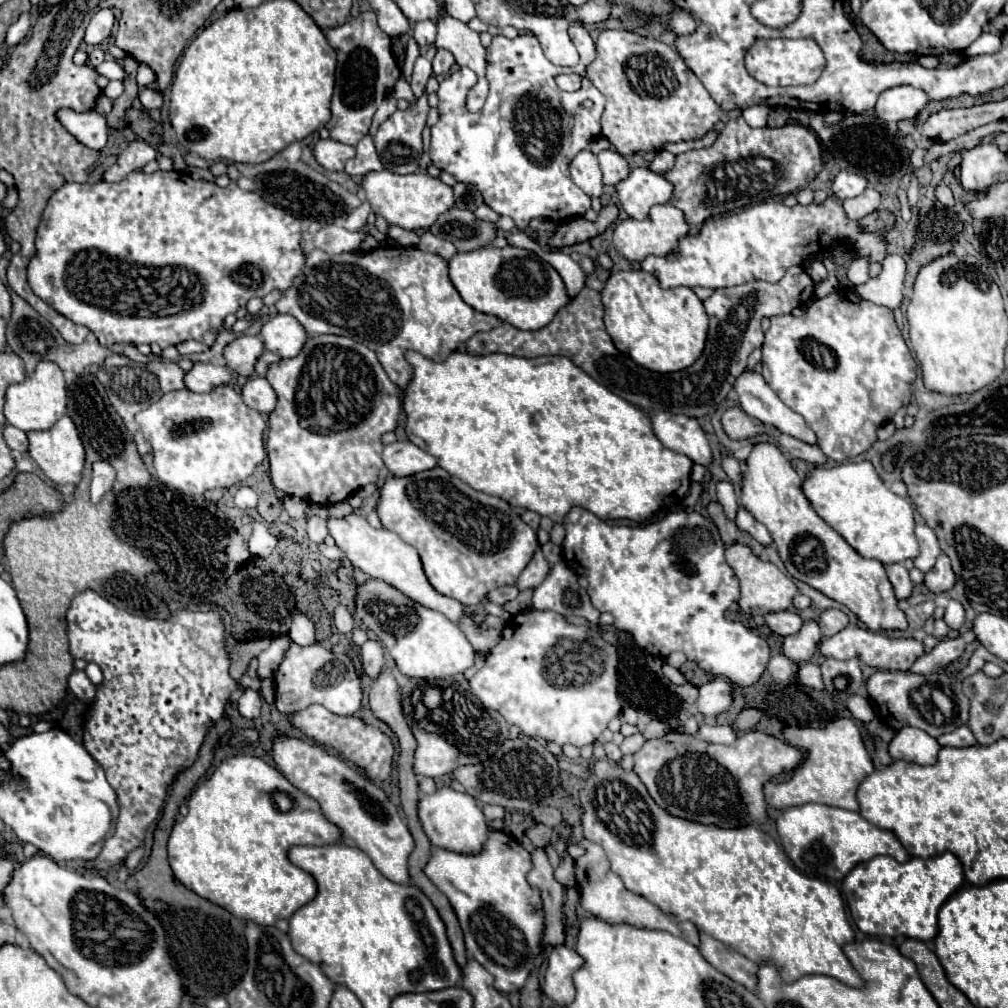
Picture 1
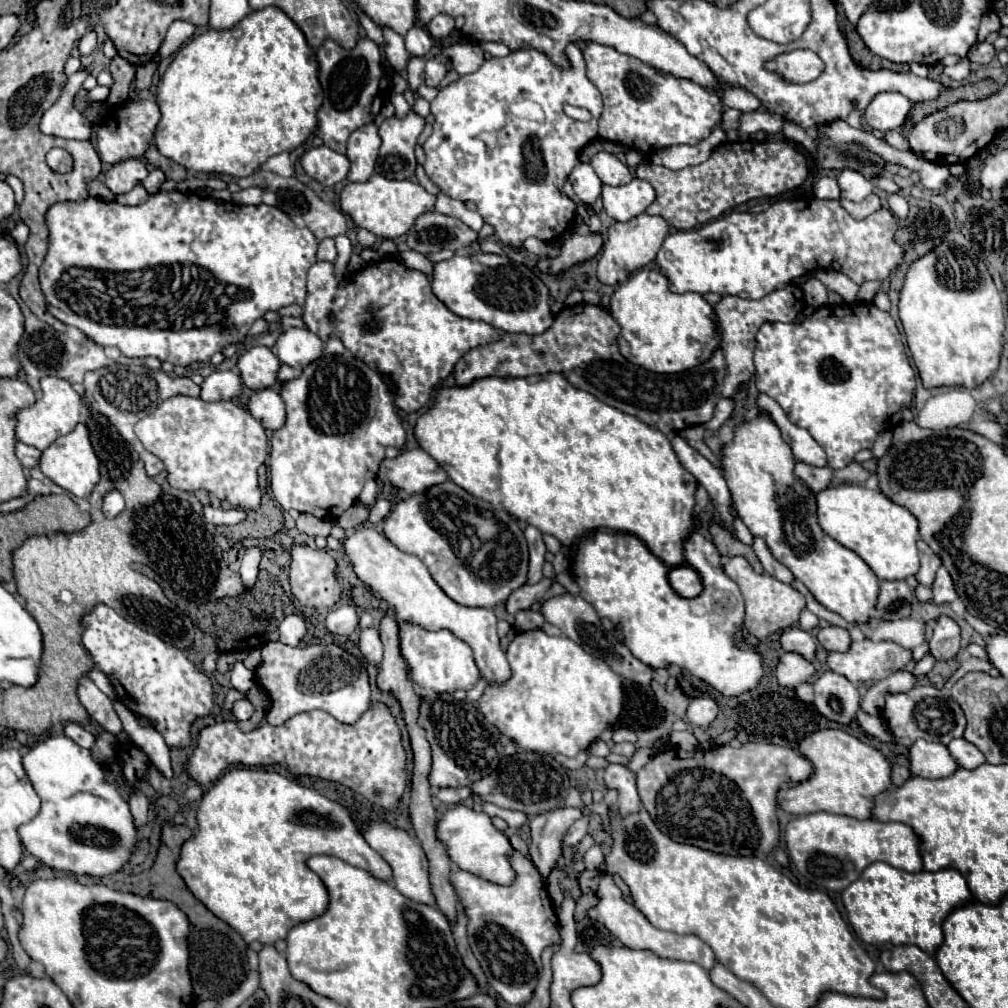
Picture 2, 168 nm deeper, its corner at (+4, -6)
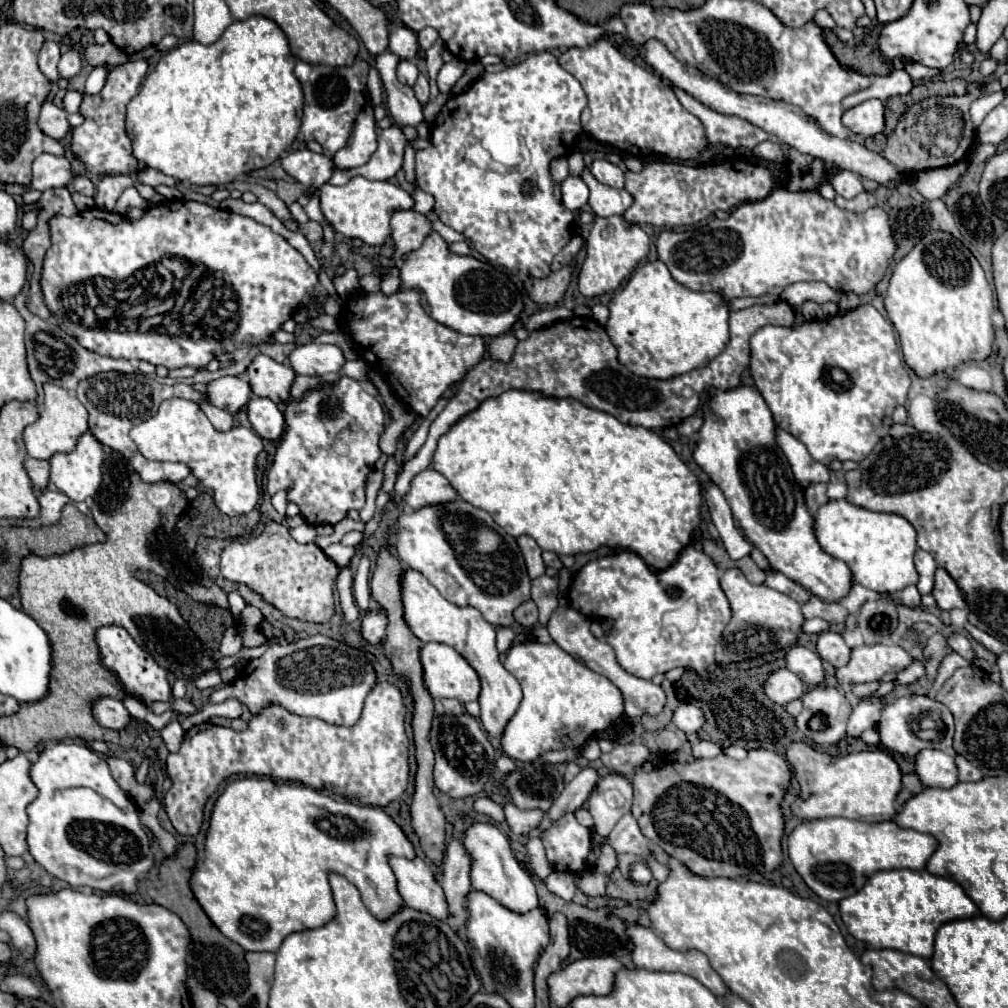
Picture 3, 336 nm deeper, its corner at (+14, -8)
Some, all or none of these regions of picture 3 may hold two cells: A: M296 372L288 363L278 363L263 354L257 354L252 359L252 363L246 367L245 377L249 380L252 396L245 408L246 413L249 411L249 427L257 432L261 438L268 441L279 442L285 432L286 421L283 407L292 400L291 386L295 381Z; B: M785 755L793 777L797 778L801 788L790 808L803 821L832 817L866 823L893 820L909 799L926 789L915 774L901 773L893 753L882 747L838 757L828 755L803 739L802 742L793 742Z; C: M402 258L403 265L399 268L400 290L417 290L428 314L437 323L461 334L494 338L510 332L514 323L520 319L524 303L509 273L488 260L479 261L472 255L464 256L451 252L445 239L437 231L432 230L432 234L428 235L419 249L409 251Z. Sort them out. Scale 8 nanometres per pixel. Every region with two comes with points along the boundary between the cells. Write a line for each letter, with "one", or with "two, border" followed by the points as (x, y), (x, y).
A: two, border (252, 394), (270, 398), (282, 407)
B: two, border (904, 775), (901, 778), (900, 791), (895, 797), (895, 808), (897, 810)
C: one

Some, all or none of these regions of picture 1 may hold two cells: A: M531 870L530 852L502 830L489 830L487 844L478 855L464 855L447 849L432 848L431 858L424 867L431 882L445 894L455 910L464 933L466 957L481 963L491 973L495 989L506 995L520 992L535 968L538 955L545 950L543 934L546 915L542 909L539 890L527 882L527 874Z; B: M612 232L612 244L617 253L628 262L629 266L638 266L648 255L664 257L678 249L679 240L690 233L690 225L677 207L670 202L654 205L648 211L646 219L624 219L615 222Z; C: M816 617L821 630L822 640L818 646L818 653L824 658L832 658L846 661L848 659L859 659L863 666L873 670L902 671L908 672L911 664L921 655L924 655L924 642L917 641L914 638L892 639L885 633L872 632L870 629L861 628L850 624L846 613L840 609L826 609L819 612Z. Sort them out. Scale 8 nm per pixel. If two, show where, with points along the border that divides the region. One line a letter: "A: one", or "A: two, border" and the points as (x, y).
A: one
B: one
C: two, border (849, 624), (835, 634), (822, 638)

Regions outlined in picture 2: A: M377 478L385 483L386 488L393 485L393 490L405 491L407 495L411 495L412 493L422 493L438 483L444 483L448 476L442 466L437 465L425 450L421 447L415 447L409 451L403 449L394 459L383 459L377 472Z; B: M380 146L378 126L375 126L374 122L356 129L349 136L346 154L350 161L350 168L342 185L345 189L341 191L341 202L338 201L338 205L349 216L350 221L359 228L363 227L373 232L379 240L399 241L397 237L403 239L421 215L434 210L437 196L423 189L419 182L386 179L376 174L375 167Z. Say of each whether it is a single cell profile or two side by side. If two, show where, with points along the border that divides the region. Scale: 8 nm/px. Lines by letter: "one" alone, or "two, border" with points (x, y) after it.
A: one
B: two, border (375, 174), (364, 181), (346, 181)

